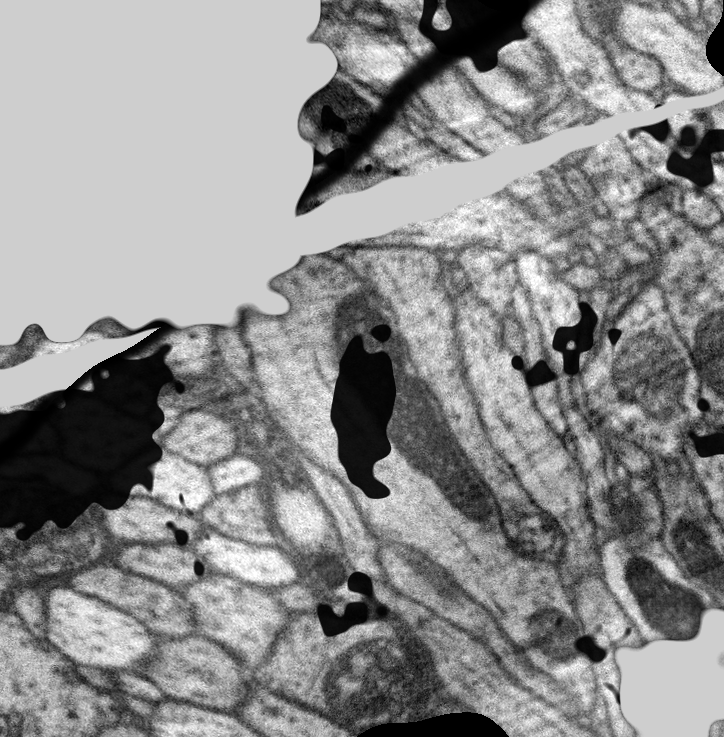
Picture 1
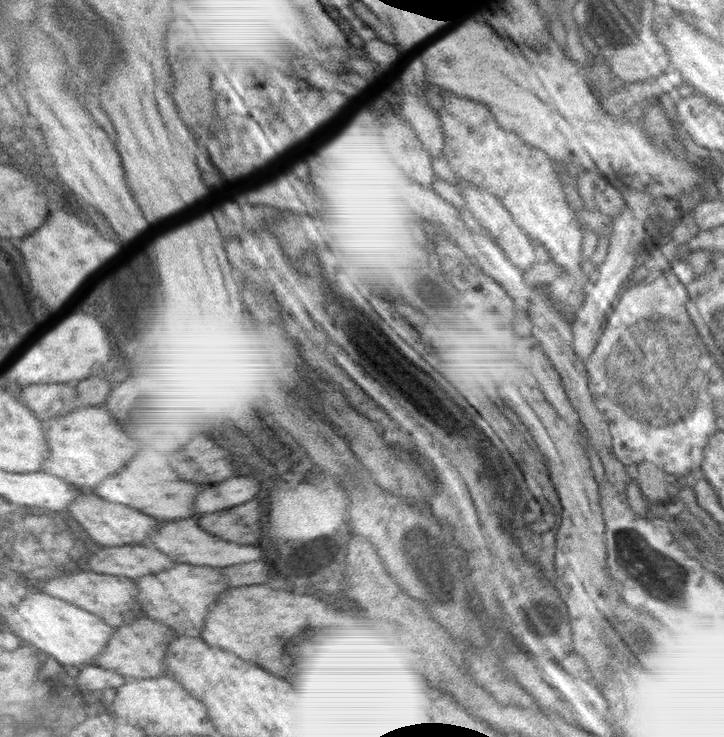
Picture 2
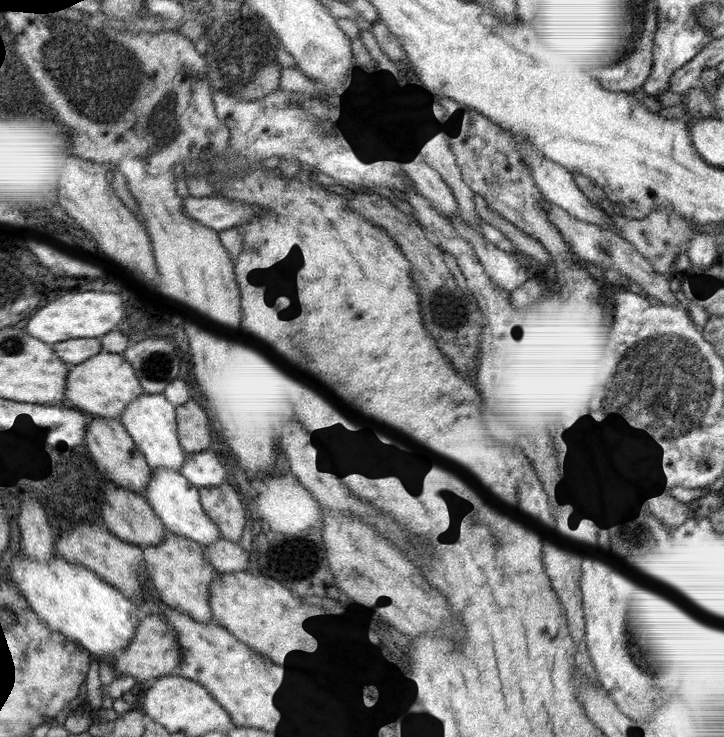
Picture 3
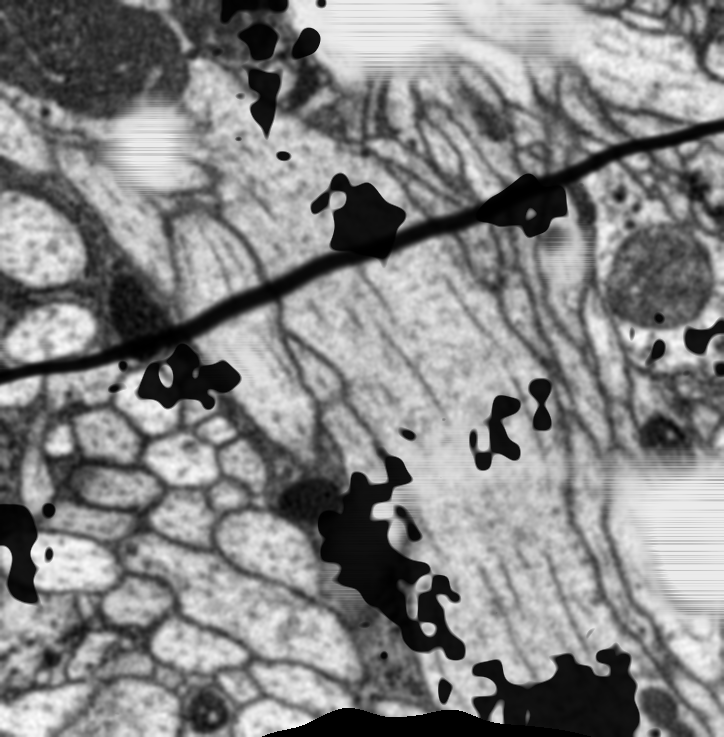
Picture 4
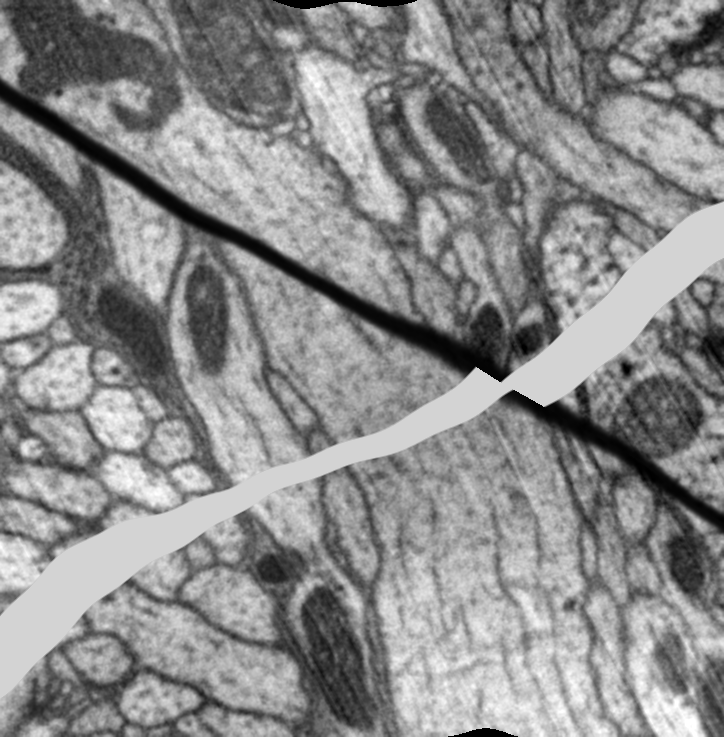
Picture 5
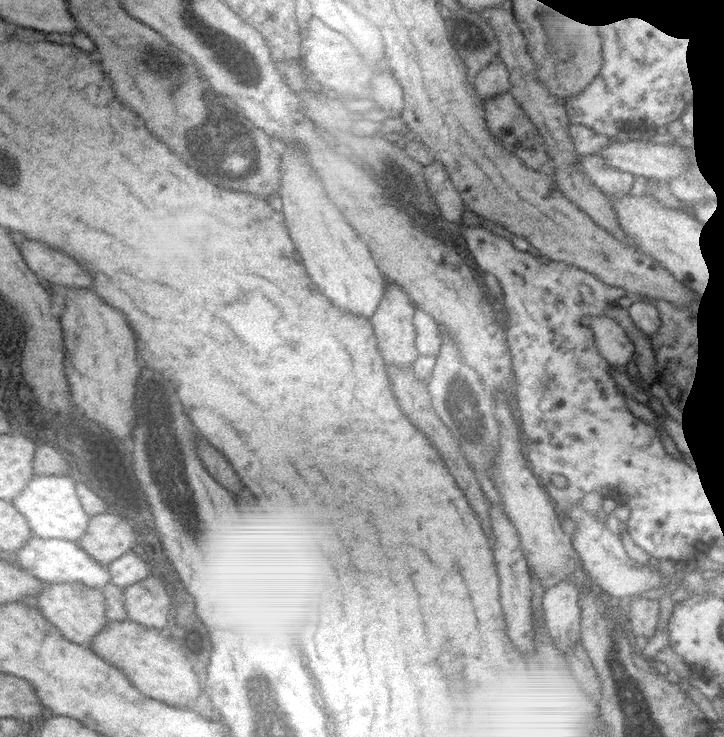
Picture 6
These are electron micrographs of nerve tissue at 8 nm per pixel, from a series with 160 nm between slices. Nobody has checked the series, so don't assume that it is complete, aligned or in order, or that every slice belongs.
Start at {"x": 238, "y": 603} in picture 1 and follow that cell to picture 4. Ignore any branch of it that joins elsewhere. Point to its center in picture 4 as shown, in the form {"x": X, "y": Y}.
{"x": 187, "y": 516}

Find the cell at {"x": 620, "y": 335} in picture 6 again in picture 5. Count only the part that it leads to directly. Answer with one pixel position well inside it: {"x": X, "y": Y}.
{"x": 628, "y": 258}

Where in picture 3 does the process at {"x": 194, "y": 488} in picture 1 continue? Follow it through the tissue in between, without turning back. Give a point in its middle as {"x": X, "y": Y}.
{"x": 153, "y": 422}

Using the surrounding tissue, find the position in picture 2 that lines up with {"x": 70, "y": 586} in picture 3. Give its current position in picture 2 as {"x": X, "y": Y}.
{"x": 24, "y": 605}

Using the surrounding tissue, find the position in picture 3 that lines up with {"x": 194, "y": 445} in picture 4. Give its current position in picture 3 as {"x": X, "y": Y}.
{"x": 172, "y": 479}

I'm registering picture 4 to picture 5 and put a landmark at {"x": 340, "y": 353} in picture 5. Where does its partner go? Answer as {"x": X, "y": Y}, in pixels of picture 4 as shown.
{"x": 343, "y": 308}

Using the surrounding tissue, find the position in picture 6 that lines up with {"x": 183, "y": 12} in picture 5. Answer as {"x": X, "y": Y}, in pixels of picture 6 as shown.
{"x": 149, "y": 75}

